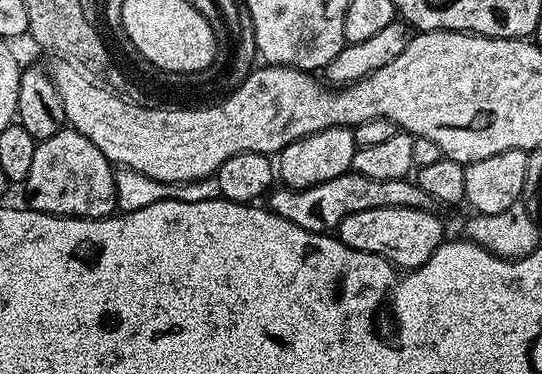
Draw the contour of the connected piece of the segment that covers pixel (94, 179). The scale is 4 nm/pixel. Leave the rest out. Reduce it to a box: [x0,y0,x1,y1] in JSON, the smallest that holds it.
[23,127,117,217]

